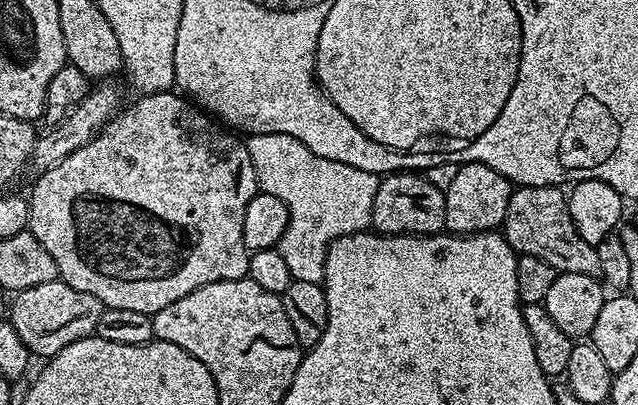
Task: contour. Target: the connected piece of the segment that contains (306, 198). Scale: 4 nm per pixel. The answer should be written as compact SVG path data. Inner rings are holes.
M253 134L246 139L245 145L257 172L260 191L269 196L277 196L277 200L281 200L287 209L287 227L277 247L281 260L285 260L292 279L322 283L328 246L341 236L362 234L370 227L371 209L381 181L380 175L361 172L361 168L349 168L349 164L325 160L293 136Z

